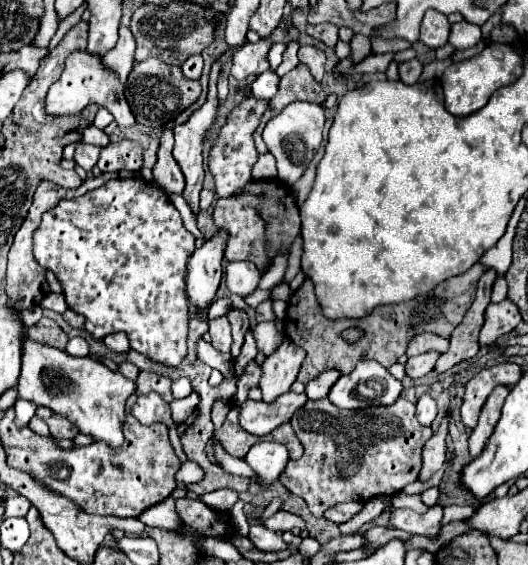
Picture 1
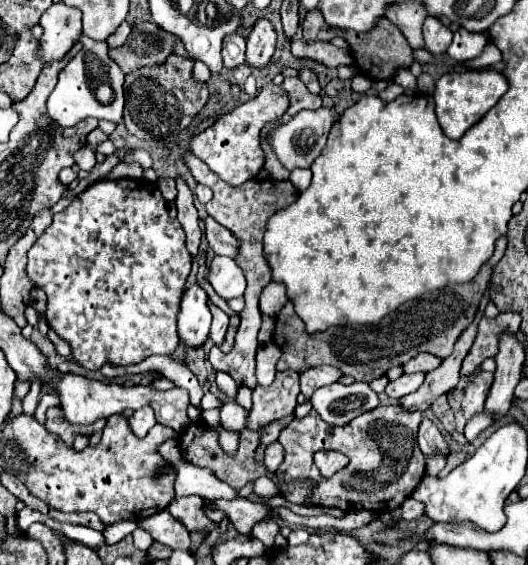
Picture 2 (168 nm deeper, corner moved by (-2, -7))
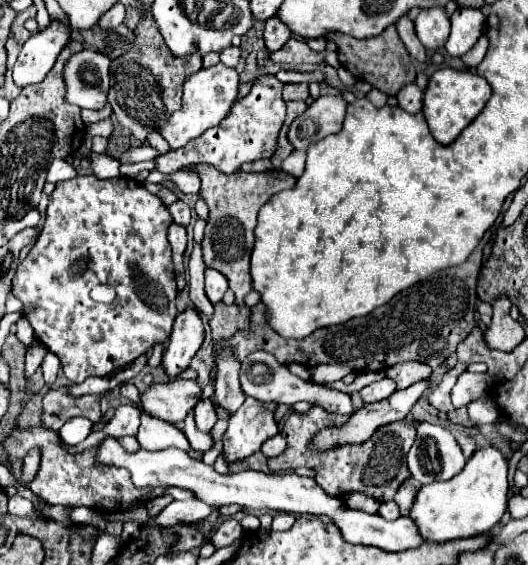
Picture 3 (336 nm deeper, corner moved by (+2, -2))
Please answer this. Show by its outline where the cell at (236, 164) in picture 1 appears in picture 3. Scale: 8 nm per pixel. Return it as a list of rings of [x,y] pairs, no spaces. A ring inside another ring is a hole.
[[[262,76],[252,86],[250,94],[240,98],[236,106],[232,106],[232,114],[220,122],[220,126],[214,126],[206,130],[200,138],[194,138],[186,146],[178,150],[170,150],[168,154],[162,154],[156,158],[158,170],[164,174],[170,174],[172,170],[180,170],[190,164],[210,164],[216,170],[224,174],[232,174],[240,170],[244,162],[270,158],[278,148],[278,132],[286,118],[286,104],[282,100],[282,82],[276,76]]]

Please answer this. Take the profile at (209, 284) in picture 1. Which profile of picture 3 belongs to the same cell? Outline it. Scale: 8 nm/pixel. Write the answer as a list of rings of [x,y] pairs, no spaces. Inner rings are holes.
[[[194,310],[178,314],[168,340],[168,348],[162,356],[162,368],[168,374],[168,378],[176,378],[190,366],[190,360],[198,352],[202,340],[204,340],[204,328],[200,316]]]

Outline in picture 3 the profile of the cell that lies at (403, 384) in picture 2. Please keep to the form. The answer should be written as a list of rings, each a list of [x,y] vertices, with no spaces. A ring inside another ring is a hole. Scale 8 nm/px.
[[[382,378],[380,382],[364,386],[360,390],[360,396],[366,404],[370,404],[370,402],[380,402],[380,400],[388,398],[392,392],[396,392],[396,384],[390,378]]]

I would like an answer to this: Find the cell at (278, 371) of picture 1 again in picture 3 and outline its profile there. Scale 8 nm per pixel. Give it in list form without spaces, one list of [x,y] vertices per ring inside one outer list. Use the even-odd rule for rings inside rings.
[[[246,398],[236,414],[230,416],[224,432],[224,460],[244,460],[260,450],[260,446],[278,432],[274,408],[264,408],[260,400]]]

